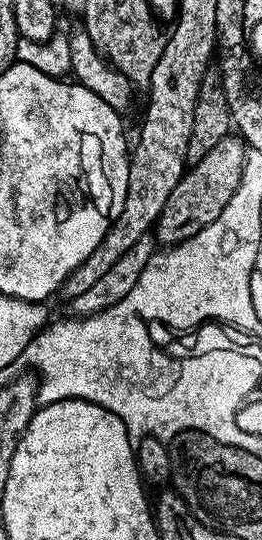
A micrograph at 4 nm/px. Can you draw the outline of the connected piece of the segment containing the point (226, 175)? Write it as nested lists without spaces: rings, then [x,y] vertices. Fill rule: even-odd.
[[[227,136],[219,140],[206,156],[202,156],[202,160],[191,163],[178,180],[178,184],[174,184],[174,192],[170,192],[170,200],[166,200],[166,208],[162,208],[160,218],[156,221],[155,241],[164,248],[176,246],[179,242],[190,240],[190,236],[206,228],[206,224],[218,220],[218,216],[222,216],[222,208],[230,204],[230,196],[238,192],[245,157],[244,139],[239,136]]]

